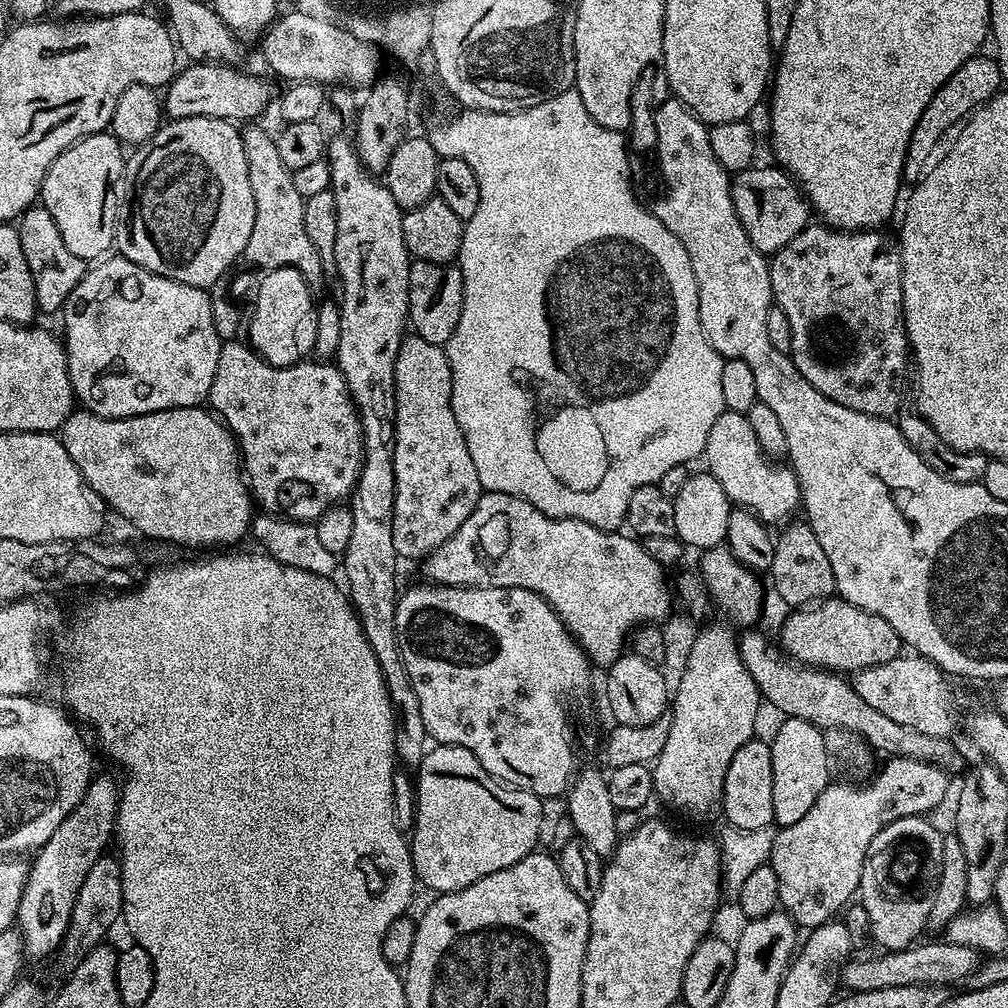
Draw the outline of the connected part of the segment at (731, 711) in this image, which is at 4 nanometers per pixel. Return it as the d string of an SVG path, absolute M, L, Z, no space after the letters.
M724 624L701 627L696 633L690 649L690 659L686 662L686 674L674 690L670 700L670 734L662 754L651 765L652 791L672 807L688 814L704 814L712 811L723 801L726 770L734 762L734 754L746 746L746 742L757 735L756 719L760 716L762 697L750 670L740 657L737 633L732 633Z

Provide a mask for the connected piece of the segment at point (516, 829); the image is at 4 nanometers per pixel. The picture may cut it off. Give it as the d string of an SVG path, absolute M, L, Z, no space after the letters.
M442 744L439 746L429 747L425 752L420 767L414 776L415 785L415 827L410 833L410 847L412 849L412 865L416 871L416 879L421 885L424 884L428 888L433 888L433 893L443 894L445 892L453 892L454 890L462 890L466 886L470 886L474 882L478 882L478 878L486 878L490 874L494 874L498 870L506 870L506 866L514 866L514 862L518 862L522 858L526 858L537 847L536 844L540 840L540 827L544 824L544 808L541 797L536 796L533 792L528 792L525 788L514 788L511 784L503 783L495 780L488 771L482 766L482 762L478 762L478 758L474 758L474 754L470 754L470 750L466 750L462 746L454 746L453 744Z

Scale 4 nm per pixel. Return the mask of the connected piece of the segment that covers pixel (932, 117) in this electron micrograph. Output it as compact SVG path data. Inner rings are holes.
M977 54L966 62L962 62L962 66L958 66L958 70L954 70L954 74L950 74L947 82L936 91L934 98L930 98L930 106L926 106L926 110L922 110L922 118L918 118L918 126L914 126L914 134L910 134L910 146L906 150L903 174L905 181L916 182L923 177L926 171L924 159L935 150L936 143L943 138L947 128L955 129L980 105L1001 91L1000 66L991 55L984 55Z

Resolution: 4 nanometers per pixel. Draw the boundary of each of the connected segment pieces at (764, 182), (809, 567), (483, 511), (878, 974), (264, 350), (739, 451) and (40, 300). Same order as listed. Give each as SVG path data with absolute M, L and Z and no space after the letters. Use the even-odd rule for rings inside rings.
M771 167L744 168L731 177L732 201L738 222L742 222L742 230L746 230L754 247L765 254L782 250L790 238L794 238L810 223L808 197L801 192L799 184L783 168Z
M788 522L779 529L774 540L774 558L770 569L770 577L776 583L776 592L788 606L811 606L821 600L827 600L836 592L834 570L830 566L830 558L826 558L826 550L822 550L818 542L818 534L814 534L807 522L792 524Z
M484 492L480 501L474 506L470 518L466 518L466 522L462 522L462 526L458 526L455 534L446 538L446 542L442 542L442 546L435 548L432 555L423 561L424 572L428 575L425 577L431 583L445 584L451 588L521 588L522 590L530 590L541 596L560 615L560 621L564 623L569 634L580 643L581 650L588 655L593 665L610 666L625 651L626 641L633 635L634 630L643 625L655 625L657 622L669 619L670 613L673 611L673 609L671 610L672 604L674 608L673 589L670 587L669 581L668 584L664 581L665 569L661 568L658 562L654 562L654 558L650 558L650 554L646 554L643 543L639 539L633 538L631 535L628 535L629 537L623 536L622 533L623 531L620 530L604 532L601 528L595 528L581 520L567 518L555 520L552 516L542 514L542 510L538 510L538 506L526 502L521 496L505 492Z
M932 938L929 944L917 942L902 952L885 951L884 956L868 956L865 960L852 958L843 965L842 984L845 989L882 990L882 986L910 986L911 984L934 984L953 986L959 980L967 981L978 967L978 953L970 946L951 944L943 938Z
M270 268L263 273L260 285L256 288L256 305L250 312L247 343L252 351L262 357L267 364L285 368L291 364L307 361L313 355L315 335L317 333L318 311L317 301L312 301L314 289L306 282L306 278L296 268Z
M725 410L718 418L718 422L714 422L714 426L710 426L710 438L706 438L702 460L708 463L707 471L719 482L722 490L726 490L729 501L733 505L753 512L766 526L783 525L791 517L788 515L795 508L797 511L801 507L800 483L795 472L790 470L787 463L777 462L769 453L765 452L764 447L758 442L758 438L754 438L754 430L745 413Z
M43 206L27 208L18 218L18 231L22 254L26 254L26 266L30 266L30 274L34 278L36 307L41 313L59 313L66 298L70 298L70 290L74 290L74 286L78 286L78 282L84 277L86 261L78 258L78 254L70 254L66 242L62 242L58 222L54 222L50 210Z

